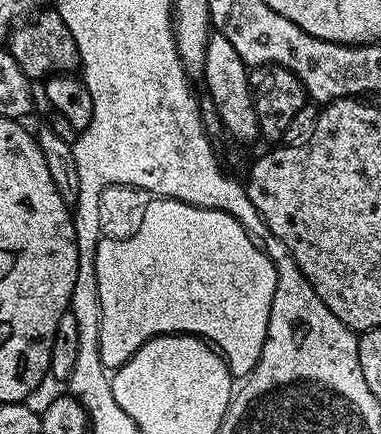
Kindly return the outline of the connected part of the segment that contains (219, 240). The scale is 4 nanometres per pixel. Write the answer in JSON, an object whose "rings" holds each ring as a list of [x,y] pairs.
{"rings":[[[186,202],[154,203],[148,207],[141,231],[132,243],[144,243],[144,261],[124,261],[136,245],[106,242],[98,252],[96,285],[100,293],[100,361],[107,369],[122,367],[150,339],[159,335],[192,335],[213,345],[234,377],[245,377],[258,364],[266,340],[278,271],[240,221],[222,211]]]}

